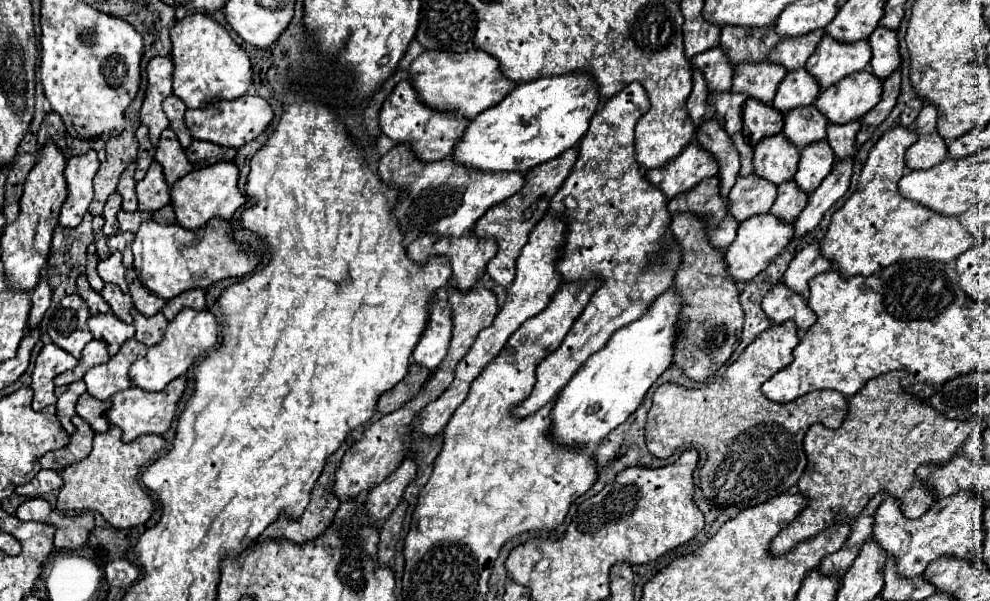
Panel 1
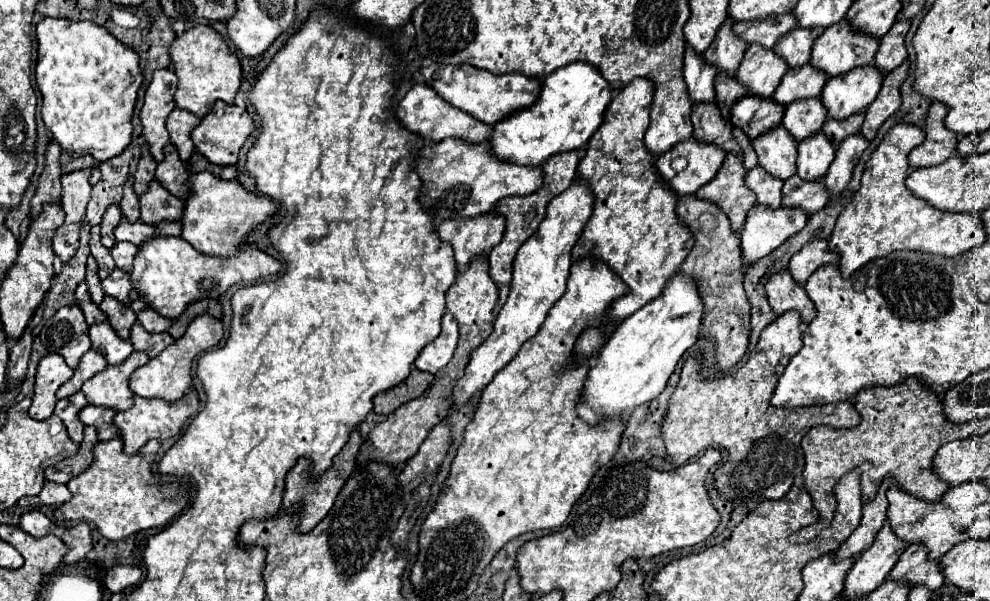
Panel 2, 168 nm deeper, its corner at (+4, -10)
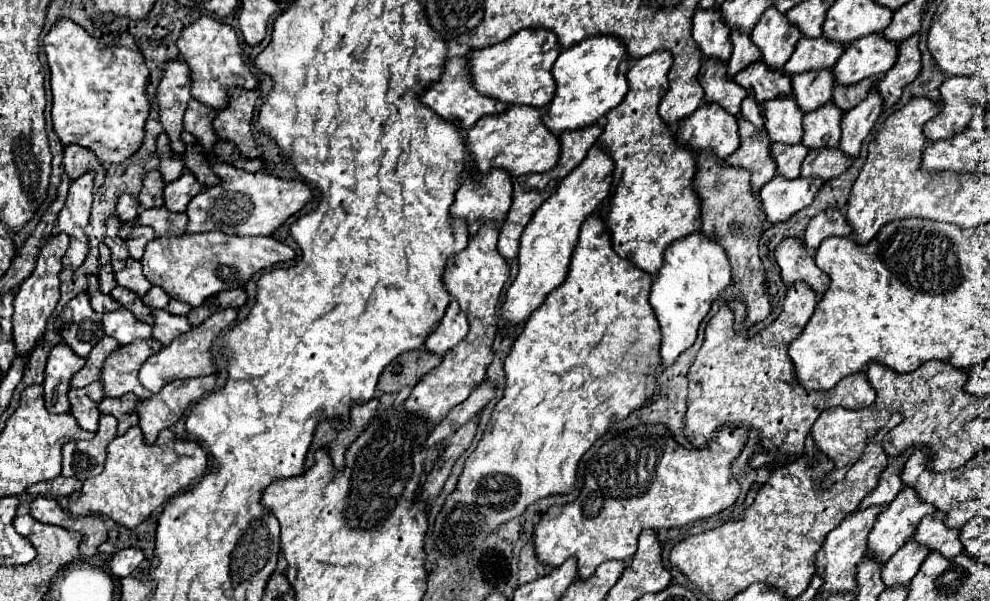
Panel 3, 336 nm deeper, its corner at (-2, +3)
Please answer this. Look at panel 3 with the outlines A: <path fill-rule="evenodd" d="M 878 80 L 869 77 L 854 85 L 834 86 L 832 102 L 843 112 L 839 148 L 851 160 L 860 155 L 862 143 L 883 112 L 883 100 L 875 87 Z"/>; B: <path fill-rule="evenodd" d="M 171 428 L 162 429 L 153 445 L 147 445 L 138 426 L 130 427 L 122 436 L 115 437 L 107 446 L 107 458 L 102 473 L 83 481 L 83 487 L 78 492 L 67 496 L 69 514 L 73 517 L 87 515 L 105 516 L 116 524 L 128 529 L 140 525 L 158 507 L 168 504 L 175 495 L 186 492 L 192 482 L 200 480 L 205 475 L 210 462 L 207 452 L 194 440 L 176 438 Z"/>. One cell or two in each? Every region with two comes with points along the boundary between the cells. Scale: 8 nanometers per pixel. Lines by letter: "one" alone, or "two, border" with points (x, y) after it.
A: two, border (874, 86), (861, 101), (843, 114)
B: one

